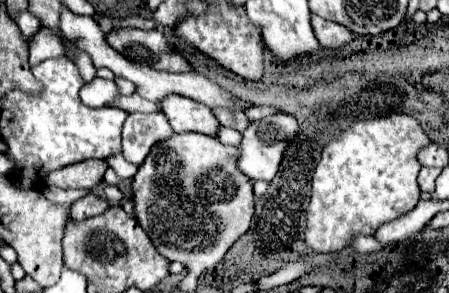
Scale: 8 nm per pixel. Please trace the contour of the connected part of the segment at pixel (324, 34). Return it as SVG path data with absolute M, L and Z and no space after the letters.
M312 16L312 28L314 28L314 34L316 34L320 46L324 46L328 50L344 48L346 44L350 44L354 40L354 36L348 28L344 28L342 24L336 24L336 22L328 22L320 16Z

